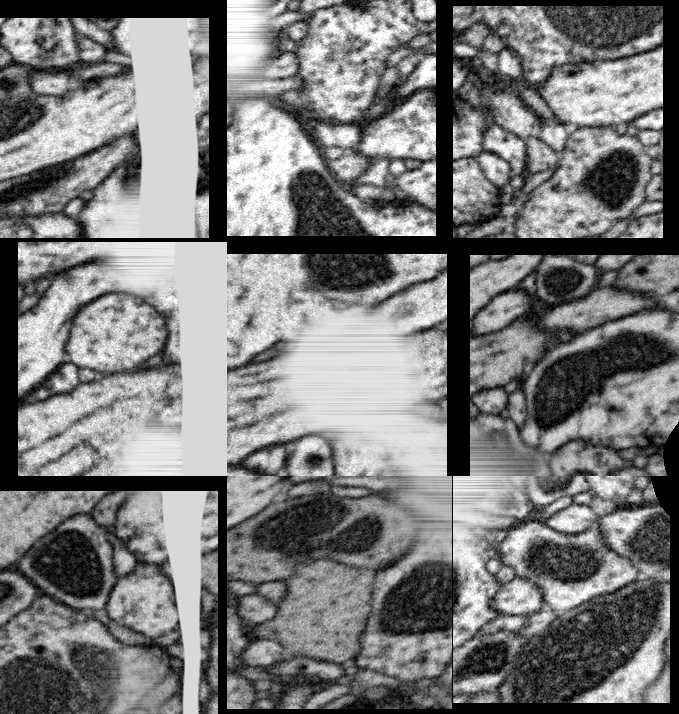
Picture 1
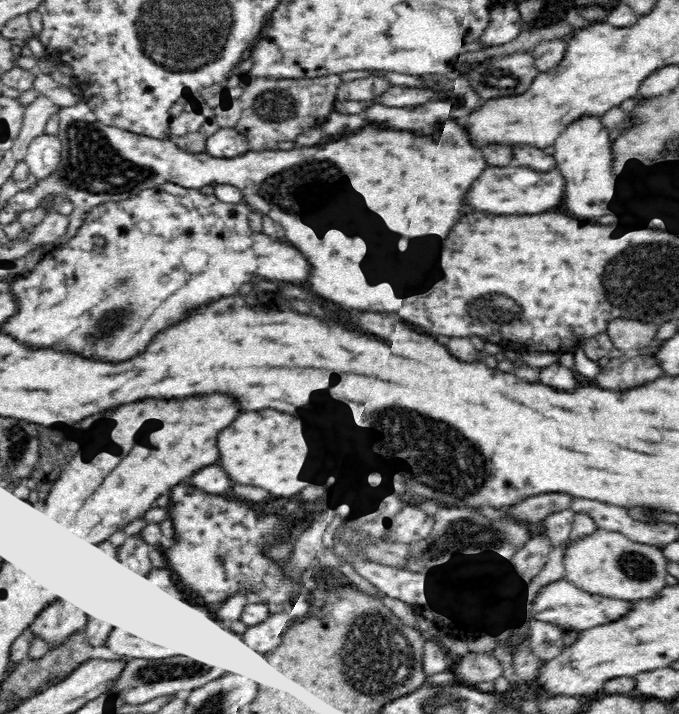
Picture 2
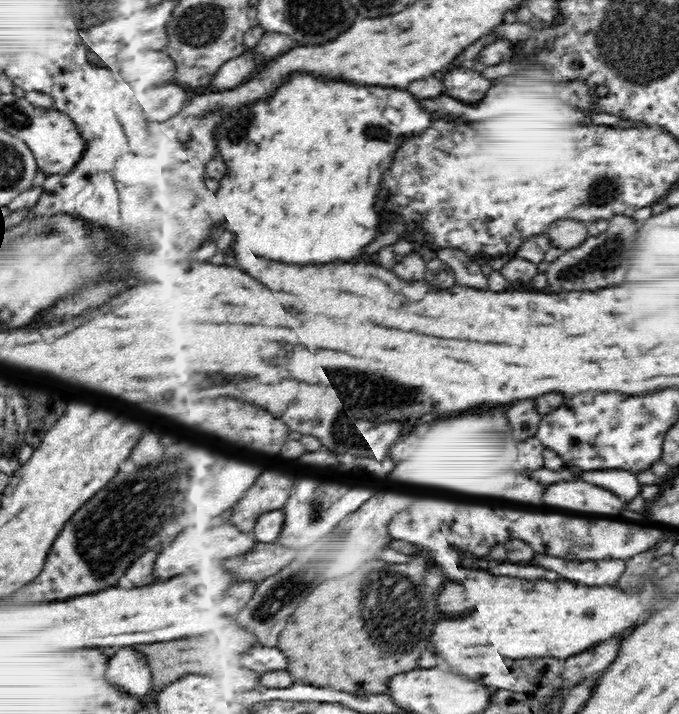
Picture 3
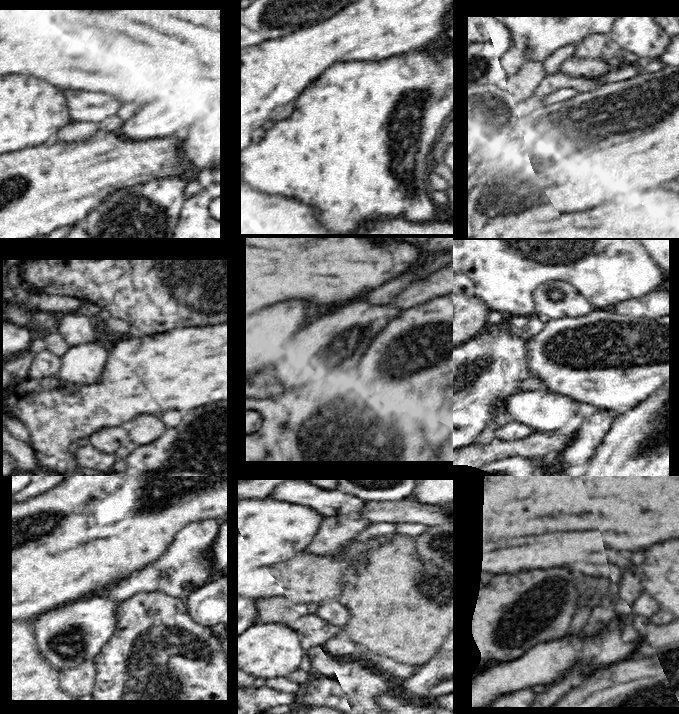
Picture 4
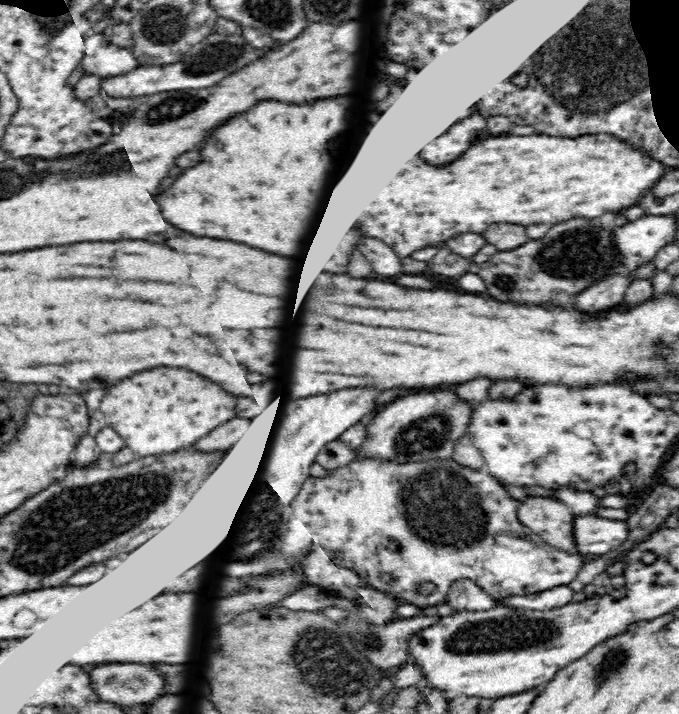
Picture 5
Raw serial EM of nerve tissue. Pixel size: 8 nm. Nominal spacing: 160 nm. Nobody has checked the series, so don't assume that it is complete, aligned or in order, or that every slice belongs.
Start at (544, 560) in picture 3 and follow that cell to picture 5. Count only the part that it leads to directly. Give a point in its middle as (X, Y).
(558, 597)

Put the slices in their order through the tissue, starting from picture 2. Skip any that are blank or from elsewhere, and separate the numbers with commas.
2, 3, 5, 4, 1

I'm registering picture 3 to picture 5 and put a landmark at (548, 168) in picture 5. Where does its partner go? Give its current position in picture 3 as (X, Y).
(603, 153)

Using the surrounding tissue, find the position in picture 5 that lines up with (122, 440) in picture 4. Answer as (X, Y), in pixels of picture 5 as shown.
(480, 237)

